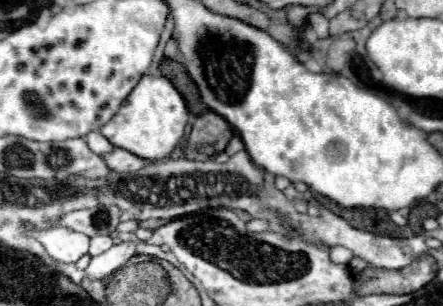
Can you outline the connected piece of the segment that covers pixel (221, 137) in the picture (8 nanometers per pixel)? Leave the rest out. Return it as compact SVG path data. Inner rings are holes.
M208 110L196 116L192 124L186 156L190 160L208 160L218 152L222 152L230 138L232 138L232 130L228 122L222 116ZM196 146L204 146L204 152L196 152Z

